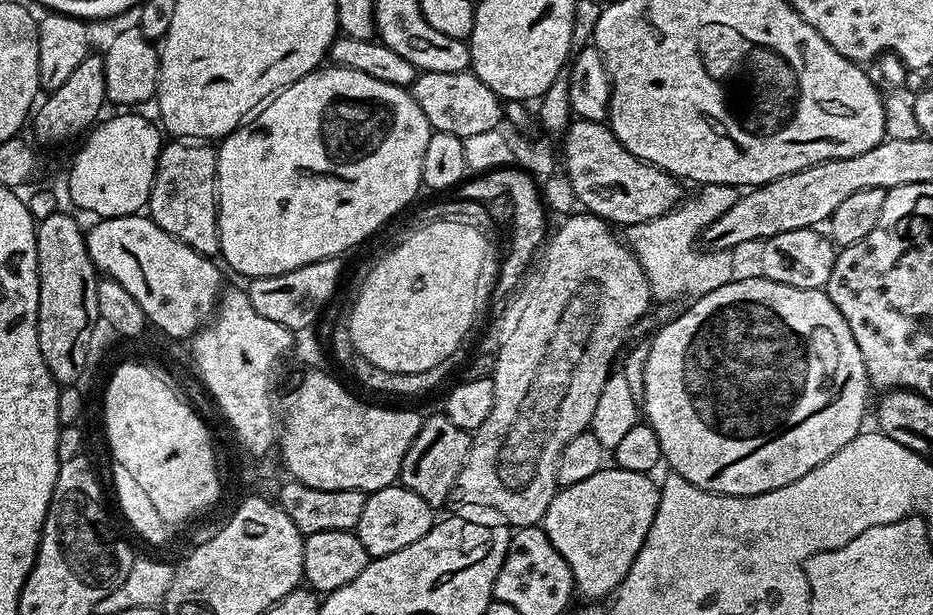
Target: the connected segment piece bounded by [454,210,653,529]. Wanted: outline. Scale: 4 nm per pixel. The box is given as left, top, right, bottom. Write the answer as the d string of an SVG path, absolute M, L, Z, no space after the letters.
M580 210L569 215L563 222L565 224L556 233L554 233L555 231L551 233L550 239L539 257L540 265L538 265L539 260L535 265L536 273L534 273L534 268L531 275L523 281L519 291L515 293L516 321L513 322L512 328L510 326L506 331L501 350L496 353L496 368L490 377L494 386L494 406L490 410L490 418L486 418L486 422L482 422L482 426L471 433L472 445L468 448L468 457L464 459L464 465L460 467L460 473L454 485L455 499L460 499L464 504L481 504L484 508L493 508L500 515L497 517L503 518L513 529L530 528L543 521L546 510L558 491L556 463L562 450L566 450L566 442L570 442L570 438L574 438L578 434L589 431L594 418L594 409L598 407L598 398L602 395L602 386L606 386L609 376L614 372L612 359L616 355L618 355L617 357L621 355L620 347L623 346L628 331L643 318L648 304L653 303L652 291L638 258L621 237L619 240L611 232L613 229L610 227L609 221L603 220L601 216L594 216L587 210Z

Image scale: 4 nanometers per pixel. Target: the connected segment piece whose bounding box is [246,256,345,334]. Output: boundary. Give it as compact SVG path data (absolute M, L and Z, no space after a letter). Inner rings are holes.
M331 256L318 262L310 262L310 266L298 266L298 270L286 270L286 274L273 276L257 276L247 285L250 306L262 314L262 318L270 318L270 322L278 322L293 333L299 334L303 328L311 329L324 312L324 308L334 300L336 287L340 284L340 271L345 261L339 256Z

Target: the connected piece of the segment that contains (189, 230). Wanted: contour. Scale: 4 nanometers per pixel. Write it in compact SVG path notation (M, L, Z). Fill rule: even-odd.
M208 142L168 143L161 147L156 163L156 177L146 205L147 215L178 242L186 242L186 246L198 254L215 257L220 251L220 213L216 195L217 149Z

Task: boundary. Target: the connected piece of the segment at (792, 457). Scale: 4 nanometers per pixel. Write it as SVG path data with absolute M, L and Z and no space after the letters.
M753 274L749 280L740 280L740 278L732 279L726 286L718 286L718 290L710 290L704 296L697 296L691 301L692 304L685 310L681 316L676 316L656 337L653 338L652 344L647 345L648 357L644 363L644 394L642 397L642 416L648 425L654 430L654 434L658 434L658 446L660 454L665 465L669 464L671 471L677 476L686 478L686 482L690 482L694 486L698 486L707 492L717 492L723 496L753 496L754 494L766 494L770 490L778 490L778 486L790 486L790 482L798 482L798 478L802 478L810 470L814 470L814 466L818 466L822 462L826 462L826 458L830 458L834 454L838 454L838 450L842 450L842 446L846 446L846 442L850 442L855 436L860 435L864 424L864 411L869 411L870 400L868 404L868 392L870 393L870 385L868 383L868 375L866 374L866 366L862 354L858 350L858 342L854 342L854 334L850 334L850 326L846 326L846 318L842 318L842 314L838 310L838 306L834 306L834 302L830 302L827 291L818 288L799 288L798 286L786 286L782 282L774 282L766 280L759 274Z

